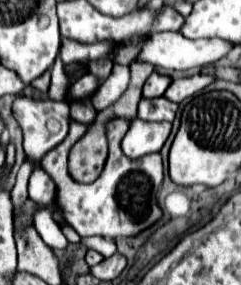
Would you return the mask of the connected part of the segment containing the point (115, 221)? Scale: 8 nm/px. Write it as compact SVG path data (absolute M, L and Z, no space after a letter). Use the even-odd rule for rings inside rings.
M116 119L108 127L110 155L108 155L104 173L90 185L76 183L66 169L66 151L70 151L70 143L76 143L76 139L80 139L86 129L88 125L80 125L72 121L68 137L58 147L54 147L54 151L46 153L46 157L40 161L42 169L56 183L56 203L60 205L66 223L72 225L80 237L92 237L92 235L110 237L110 239L136 237L138 233L152 227L162 217L162 209L156 201L156 193L164 181L162 157L160 153L154 153L142 159L128 159L120 151L120 139L128 131L128 123L124 123L122 119Z

